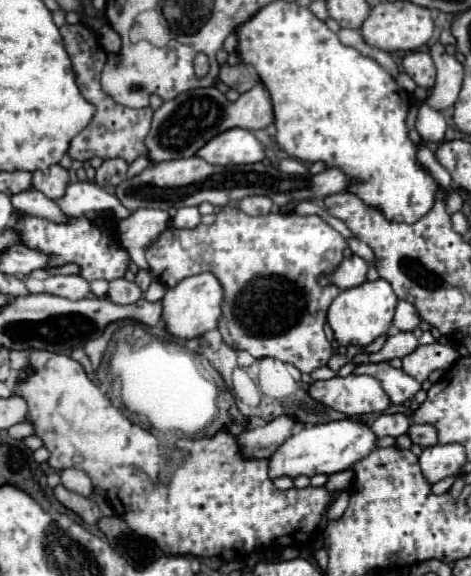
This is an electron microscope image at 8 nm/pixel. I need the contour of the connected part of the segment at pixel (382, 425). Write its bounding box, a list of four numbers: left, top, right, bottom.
[370,413,410,437]

